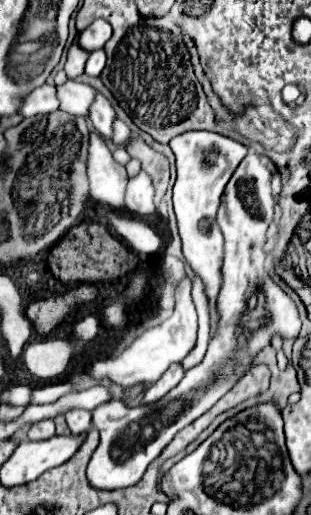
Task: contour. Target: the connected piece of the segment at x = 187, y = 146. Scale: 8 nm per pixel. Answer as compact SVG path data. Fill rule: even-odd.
M188 131L170 141L170 147L176 155L176 183L174 183L174 211L178 217L178 231L182 239L182 253L190 267L202 277L206 295L210 297L210 315L212 315L212 331L216 331L216 293L220 291L220 265L222 265L222 233L216 223L216 211L220 207L220 199L224 193L224 185L232 177L236 165L248 153L248 147L212 133L212 131Z

